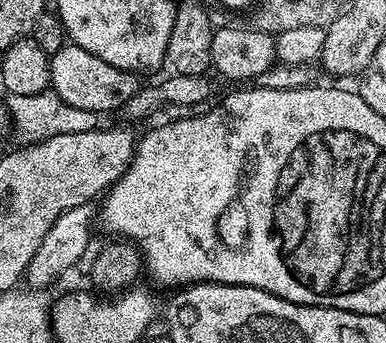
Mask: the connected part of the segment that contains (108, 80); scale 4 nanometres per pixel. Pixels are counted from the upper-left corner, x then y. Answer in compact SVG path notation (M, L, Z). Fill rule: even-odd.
M65 42L56 53L50 56L51 91L58 94L70 106L79 106L82 110L90 110L97 114L123 109L124 104L140 89L142 80L135 72L123 72L118 66L110 66L110 62L102 62L98 54L90 54L90 50L82 50L82 46Z

